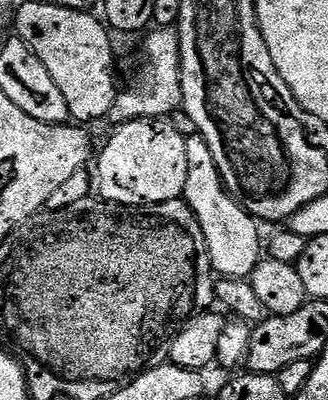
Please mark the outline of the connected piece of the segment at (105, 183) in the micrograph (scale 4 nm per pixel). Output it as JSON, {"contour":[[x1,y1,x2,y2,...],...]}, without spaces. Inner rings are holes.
{"contour":[[130,118,125,122,129,123,110,133,97,159,96,194,106,203,122,203,125,207,182,198,188,171,186,136,180,135,169,121,161,119]]}

